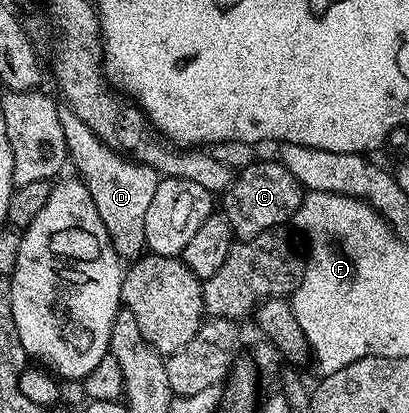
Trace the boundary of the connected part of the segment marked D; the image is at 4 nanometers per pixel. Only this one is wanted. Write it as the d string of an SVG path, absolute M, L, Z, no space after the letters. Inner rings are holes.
M60 108L59 118L67 140L67 156L73 162L84 187L89 191L99 212L102 232L111 240L115 253L130 263L144 256L147 249L145 239L145 211L161 180L159 172L153 167L132 161L118 149L111 149L72 109Z

